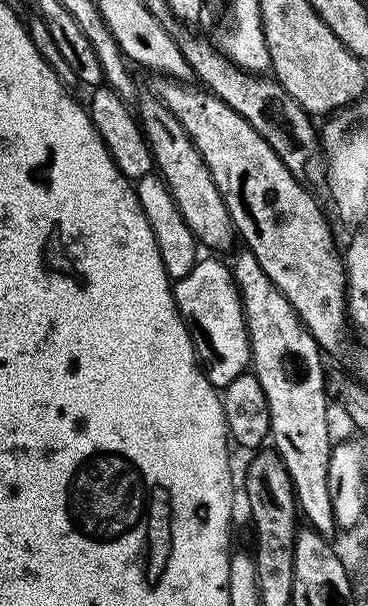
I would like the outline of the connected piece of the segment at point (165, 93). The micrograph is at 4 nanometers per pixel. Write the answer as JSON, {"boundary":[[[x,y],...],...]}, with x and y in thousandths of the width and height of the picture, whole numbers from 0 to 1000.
{"boundary":[[[429,125],[416,132],[421,134],[418,149],[413,149],[416,160],[432,162],[451,173],[457,185],[467,185],[467,191],[500,208],[500,218],[511,221],[522,231],[522,238],[533,238],[543,257],[554,257],[554,271],[565,271],[565,284],[576,284],[576,297],[587,297],[587,310],[598,310],[598,323],[620,343],[620,356],[630,356],[644,391],[655,398],[658,393],[668,398],[660,399],[666,411],[685,414],[696,422],[696,429],[707,429],[707,442],[717,442],[717,449],[728,449],[739,469],[750,469],[750,475],[761,475],[761,482],[777,490],[783,502],[793,502],[793,508],[810,517],[810,525],[832,538],[832,546],[859,561],[864,576],[889,586],[913,583],[938,568],[940,556],[957,551],[957,540],[946,530],[940,515],[940,441],[932,427],[924,424],[921,414],[918,419],[908,414],[908,393],[897,388],[897,373],[886,368],[886,360],[875,355],[875,347],[864,342],[861,330],[810,302],[813,295],[772,271],[772,264],[761,264],[761,257],[750,257],[750,251],[728,238],[728,231],[717,231],[717,224],[707,224],[707,218],[696,218],[696,211],[685,211],[685,205],[674,205],[674,198],[663,198],[663,191],[652,191],[630,178],[620,178],[620,172],[609,172],[609,165],[598,165],[557,145],[541,145],[527,139],[484,135],[476,129]]]}

